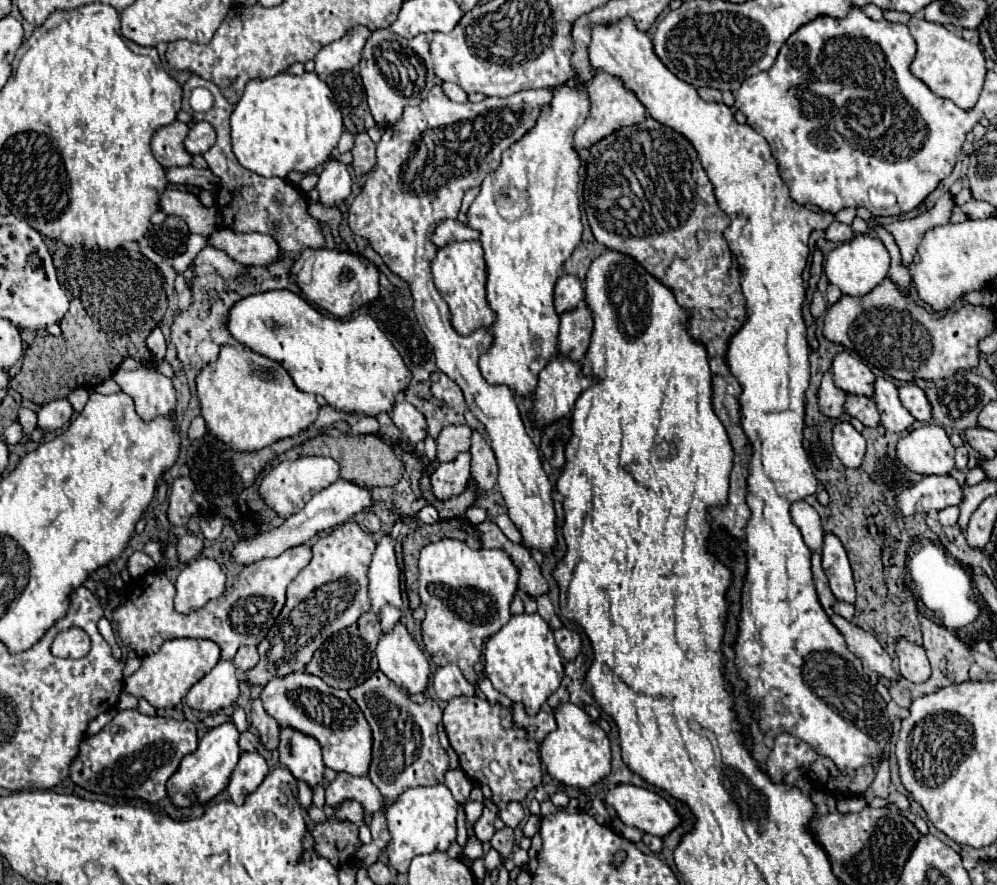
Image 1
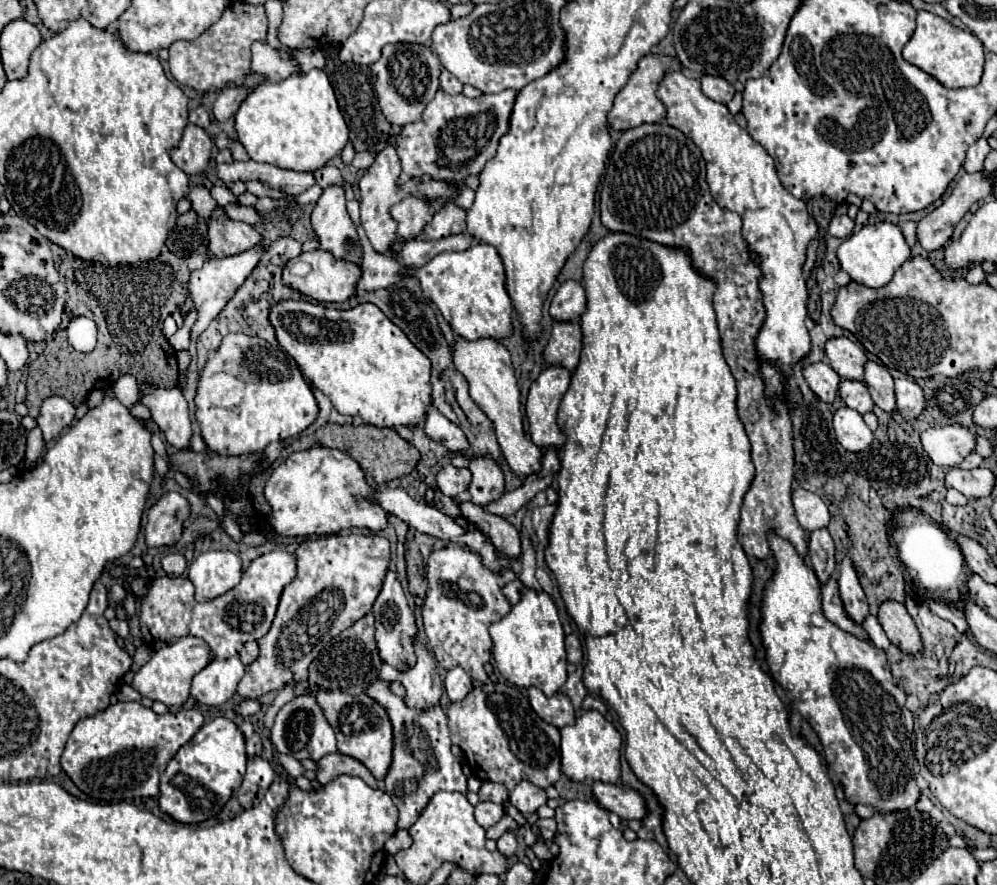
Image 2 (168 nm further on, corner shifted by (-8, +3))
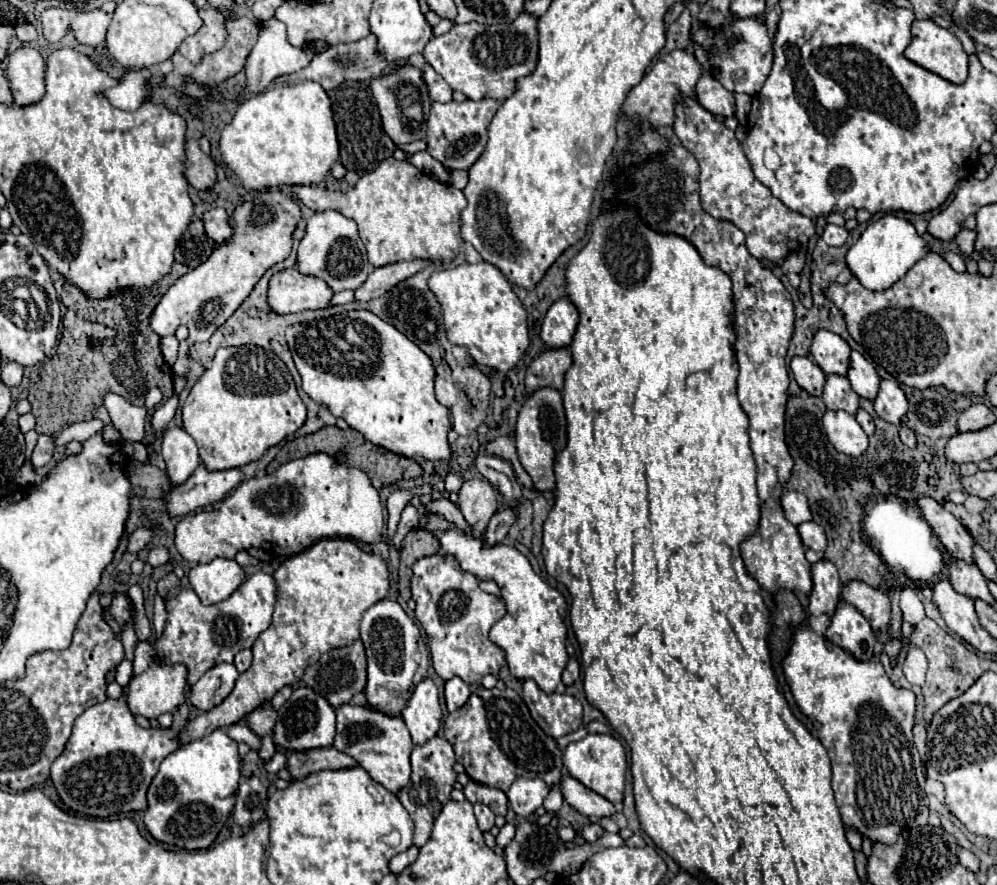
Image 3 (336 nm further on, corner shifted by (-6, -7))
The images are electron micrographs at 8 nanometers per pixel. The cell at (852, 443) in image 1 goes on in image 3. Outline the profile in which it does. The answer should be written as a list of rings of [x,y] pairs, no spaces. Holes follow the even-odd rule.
[[[828,410],[822,422],[828,440],[838,452],[846,456],[862,456],[868,450],[868,436],[852,414]]]

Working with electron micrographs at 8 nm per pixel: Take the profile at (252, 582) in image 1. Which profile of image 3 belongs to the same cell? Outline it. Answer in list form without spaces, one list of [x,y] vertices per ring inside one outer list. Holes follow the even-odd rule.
[[[262,570],[252,574],[228,600],[218,602],[214,606],[204,606],[194,590],[180,590],[176,596],[170,596],[170,598],[164,600],[168,618],[166,618],[166,626],[164,626],[162,636],[154,640],[158,660],[164,662],[164,664],[178,664],[178,662],[186,664],[186,668],[188,668],[188,684],[198,682],[198,678],[202,678],[204,672],[210,670],[214,664],[232,662],[234,656],[240,650],[252,648],[256,638],[270,626],[270,618],[272,618],[276,598],[278,598],[278,584],[276,584],[272,574],[266,574]]]

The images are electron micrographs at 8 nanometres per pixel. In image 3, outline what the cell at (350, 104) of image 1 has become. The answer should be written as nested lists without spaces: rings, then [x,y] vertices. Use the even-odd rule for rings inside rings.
[[[346,80],[340,86],[332,88],[328,92],[328,96],[332,100],[336,130],[338,130],[338,136],[340,136],[340,162],[346,166],[346,170],[356,170],[362,176],[362,174],[372,172],[382,160],[386,160],[394,154],[396,146],[386,136],[386,132],[382,130],[378,106],[372,98],[368,82]]]

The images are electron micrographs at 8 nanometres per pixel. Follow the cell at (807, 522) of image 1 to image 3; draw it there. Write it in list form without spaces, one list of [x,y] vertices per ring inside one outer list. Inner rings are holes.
[[[784,492],[782,494],[782,508],[784,508],[786,520],[792,522],[794,526],[800,526],[800,524],[812,520],[810,504],[808,504],[806,496],[800,492]]]

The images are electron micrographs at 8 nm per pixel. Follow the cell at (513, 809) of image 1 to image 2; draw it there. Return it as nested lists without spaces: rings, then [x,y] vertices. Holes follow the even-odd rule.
[[[518,782],[518,786],[512,790],[510,794],[510,802],[522,812],[522,814],[530,814],[536,812],[540,806],[544,806],[548,800],[546,792],[538,786],[534,786],[532,782]]]

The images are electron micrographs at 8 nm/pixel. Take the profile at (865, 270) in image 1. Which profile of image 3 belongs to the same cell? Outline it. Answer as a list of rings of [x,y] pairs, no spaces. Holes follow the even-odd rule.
[[[886,214],[862,232],[858,242],[848,250],[846,264],[864,288],[888,290],[912,268],[912,264],[916,264],[916,260],[926,256],[926,252],[926,242],[916,234],[914,226],[908,220],[898,218],[894,214]]]

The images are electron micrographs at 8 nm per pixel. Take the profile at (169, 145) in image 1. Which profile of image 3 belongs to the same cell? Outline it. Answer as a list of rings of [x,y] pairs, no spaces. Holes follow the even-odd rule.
[[[194,138],[186,140],[186,180],[196,190],[208,190],[216,182],[216,164],[212,158],[200,152],[198,142]]]

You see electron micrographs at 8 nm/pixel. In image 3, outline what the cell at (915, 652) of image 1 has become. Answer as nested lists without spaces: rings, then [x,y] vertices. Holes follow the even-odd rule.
[[[852,582],[844,586],[844,600],[848,600],[852,606],[856,606],[864,618],[872,624],[874,630],[888,630],[888,622],[890,622],[890,598],[864,584],[864,582]]]

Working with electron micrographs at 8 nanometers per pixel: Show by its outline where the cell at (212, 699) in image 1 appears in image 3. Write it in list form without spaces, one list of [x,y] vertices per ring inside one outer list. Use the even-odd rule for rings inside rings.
[[[216,664],[190,688],[190,702],[198,710],[212,710],[232,692],[238,676],[234,664]]]

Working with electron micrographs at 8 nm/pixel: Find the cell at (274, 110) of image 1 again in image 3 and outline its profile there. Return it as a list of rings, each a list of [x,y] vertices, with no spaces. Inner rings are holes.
[[[306,80],[294,86],[274,86],[264,96],[252,96],[244,100],[238,106],[232,122],[222,130],[220,152],[246,190],[280,188],[294,184],[320,184],[340,156],[328,94],[318,82]]]

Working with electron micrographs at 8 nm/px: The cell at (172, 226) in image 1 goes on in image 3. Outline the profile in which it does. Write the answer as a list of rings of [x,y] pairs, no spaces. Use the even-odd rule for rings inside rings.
[[[194,218],[190,222],[188,230],[178,240],[178,248],[174,252],[174,258],[176,258],[176,262],[186,264],[188,268],[196,268],[212,254],[212,250],[214,250],[214,242],[208,240],[202,220]]]

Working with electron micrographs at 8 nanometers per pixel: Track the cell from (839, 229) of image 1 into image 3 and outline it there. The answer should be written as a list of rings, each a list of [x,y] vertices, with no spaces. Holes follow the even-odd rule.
[[[828,224],[822,234],[822,240],[828,246],[842,246],[846,242],[846,238],[848,238],[848,230],[842,226],[834,226],[834,224]]]

